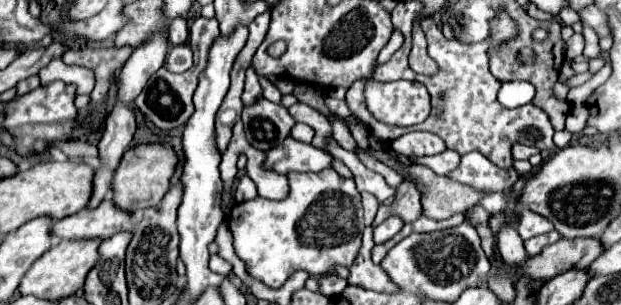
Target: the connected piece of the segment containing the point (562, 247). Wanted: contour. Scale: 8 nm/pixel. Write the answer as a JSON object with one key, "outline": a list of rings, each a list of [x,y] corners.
{"outline":[[[577,237],[577,239],[559,239],[551,247],[545,247],[535,257],[529,257],[525,263],[525,275],[533,279],[553,279],[559,273],[569,269],[585,269],[597,255],[601,255],[605,247],[601,247],[601,239],[595,237]]]}

